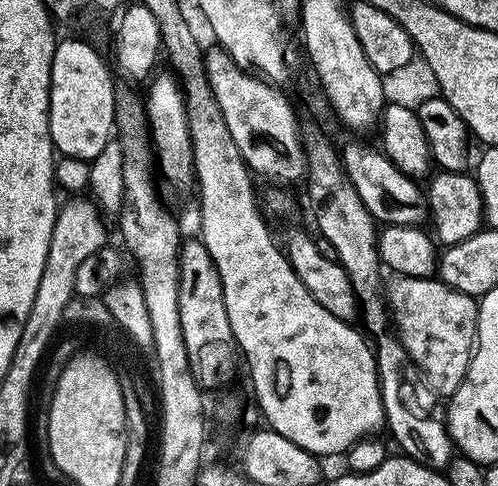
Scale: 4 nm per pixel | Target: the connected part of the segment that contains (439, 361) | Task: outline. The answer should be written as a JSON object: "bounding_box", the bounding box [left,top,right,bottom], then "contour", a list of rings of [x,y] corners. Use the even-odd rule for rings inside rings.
{"bounding_box":[388,276,477,396],"contour":[[[396,276],[391,280],[392,287],[388,290],[388,298],[392,301],[390,322],[396,325],[396,330],[400,333],[399,345],[403,353],[412,357],[413,364],[420,369],[420,374],[430,389],[437,390],[443,396],[451,396],[462,384],[472,359],[476,344],[477,299],[435,277]]]}

